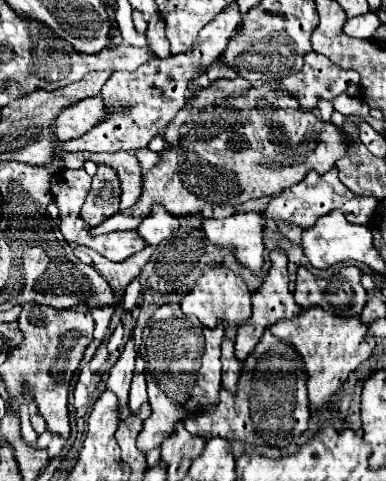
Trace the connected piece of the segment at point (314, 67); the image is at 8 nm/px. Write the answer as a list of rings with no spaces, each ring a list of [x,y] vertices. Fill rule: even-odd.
[[[309,52],[305,54],[303,70],[279,80],[275,88],[297,98],[303,112],[315,112],[319,100],[333,102],[333,98],[345,92],[349,84],[359,84],[359,74],[341,70],[323,54]]]

